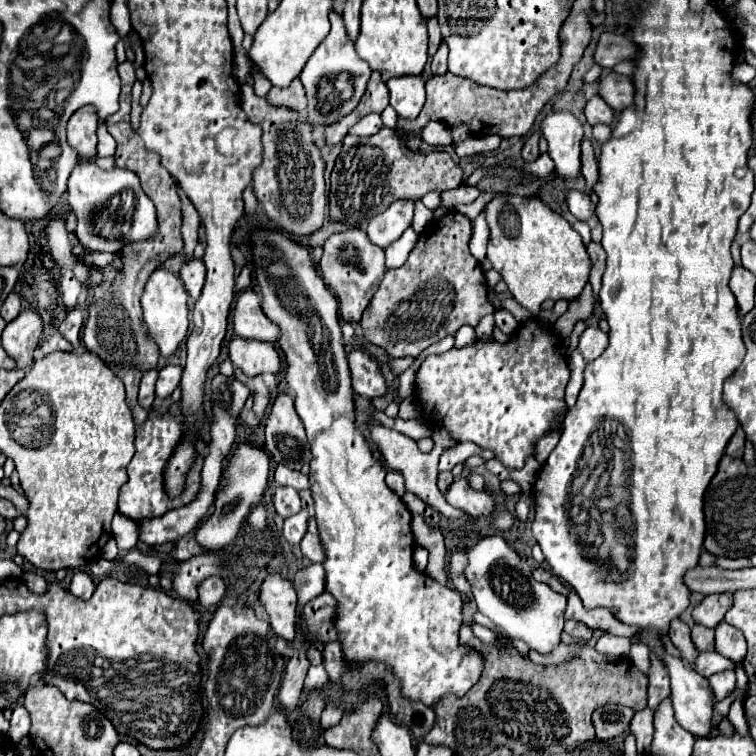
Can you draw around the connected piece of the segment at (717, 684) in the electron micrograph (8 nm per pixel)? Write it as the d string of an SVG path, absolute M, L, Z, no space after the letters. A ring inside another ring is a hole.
M727 670L727 672L721 672L721 674L715 674L709 678L711 682L711 688L713 688L713 694L715 694L715 700L723 700L725 696L729 696L733 690L735 690L735 672L733 670Z

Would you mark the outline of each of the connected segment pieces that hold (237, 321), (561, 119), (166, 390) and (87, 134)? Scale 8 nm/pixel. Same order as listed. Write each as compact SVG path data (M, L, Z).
M255 290L241 292L233 310L233 332L241 338L277 342L279 326L267 318L261 308L261 296Z
M551 112L541 124L541 132L547 138L555 172L567 180L579 178L583 140L583 126L579 120L569 112Z
M165 366L159 370L159 380L157 380L157 398L167 398L173 394L173 390L179 386L179 380L181 380L181 372L183 368L181 366Z
M93 106L79 108L67 124L67 142L73 150L77 150L79 158L95 158L97 150L97 114Z

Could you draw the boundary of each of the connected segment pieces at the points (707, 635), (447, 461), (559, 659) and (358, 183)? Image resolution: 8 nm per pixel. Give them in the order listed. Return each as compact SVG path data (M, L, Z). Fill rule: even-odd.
M695 624L693 630L691 630L691 638L693 638L693 642L695 642L695 646L697 646L699 652L711 652L711 650L715 650L715 630Z
M459 442L459 446L451 446L447 448L443 454L441 454L441 460L439 460L439 470L453 470L457 464L463 464L469 456L481 456L485 460L491 458L491 452L479 448L477 444L471 444L471 442Z
M573 642L573 644L561 643L559 646L555 646L549 654L539 654L536 650L530 649L529 658L535 664L555 666L555 664L563 664L565 660L571 660L579 652L579 648L581 648L581 644Z
M381 128L377 134L369 138L359 136L345 136L341 152L335 160L335 168L331 172L331 188L329 188L329 218L337 222L345 222L353 228L359 228L367 218L383 212L389 208L391 202L405 198L405 200L421 200L427 192L445 192L451 188L461 186L463 170L445 150L431 150L431 152L413 152L401 144L397 134L391 128Z

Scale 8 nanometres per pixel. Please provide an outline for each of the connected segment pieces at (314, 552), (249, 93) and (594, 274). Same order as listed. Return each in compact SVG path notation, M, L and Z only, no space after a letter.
M313 516L309 518L307 534L301 540L301 552L311 562L323 562L325 560L325 554L321 550L321 542L319 542L319 534L317 534L317 524L315 524L315 518Z
M243 84L241 86L243 96L243 110L247 112L247 118L263 128L263 162L253 172L253 192L263 206L267 218L273 222L277 230L287 232L289 236L311 236L315 230L319 230L325 222L327 214L327 190L323 180L325 162L321 158L321 152L315 148L311 138L311 126L307 120L301 120L295 112L279 106L271 106L265 98L257 96L253 92L253 86Z
M591 242L587 246L587 254L591 258L591 274L589 274L589 282L593 286L593 294L597 294L601 290L601 276L603 276L603 268L605 268L605 252L603 246L597 242Z

